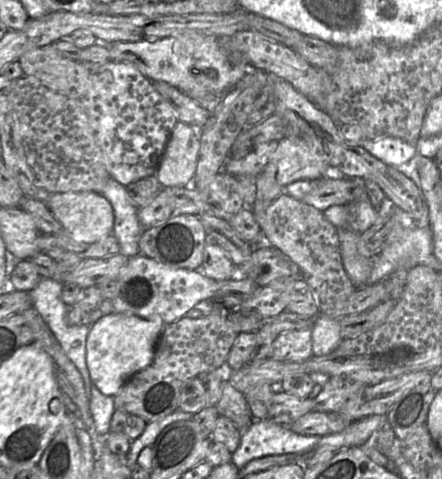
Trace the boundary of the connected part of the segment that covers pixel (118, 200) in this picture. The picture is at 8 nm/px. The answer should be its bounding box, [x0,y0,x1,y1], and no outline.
[102,178,145,258]

